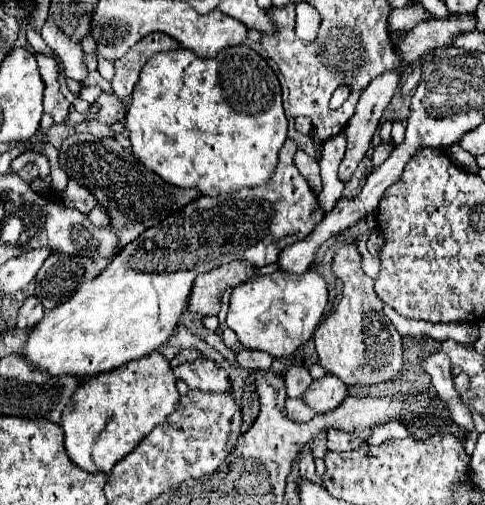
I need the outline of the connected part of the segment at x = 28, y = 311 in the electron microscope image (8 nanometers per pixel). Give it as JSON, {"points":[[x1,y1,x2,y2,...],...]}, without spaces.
{"points":[[32,295,24,301,24,305,18,311,18,327,20,329,30,329,34,323,38,323,42,319,42,315,44,315,42,303,40,303,38,297]]}

